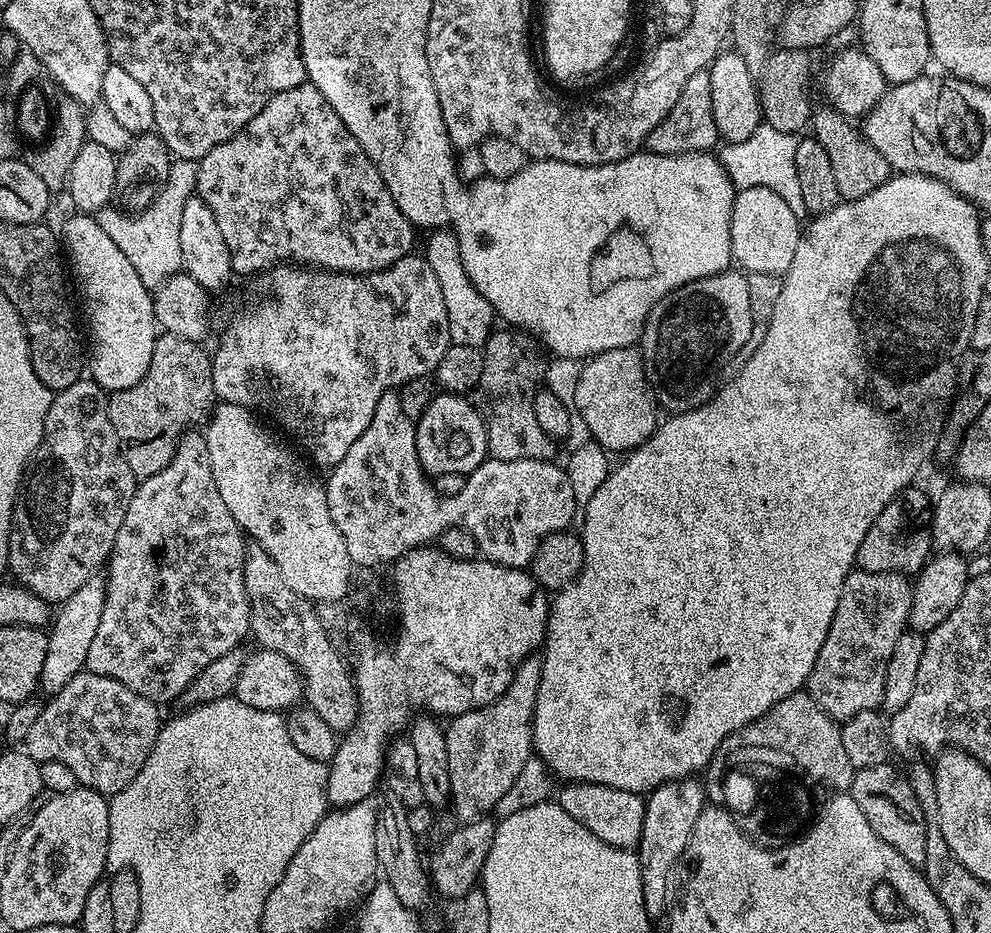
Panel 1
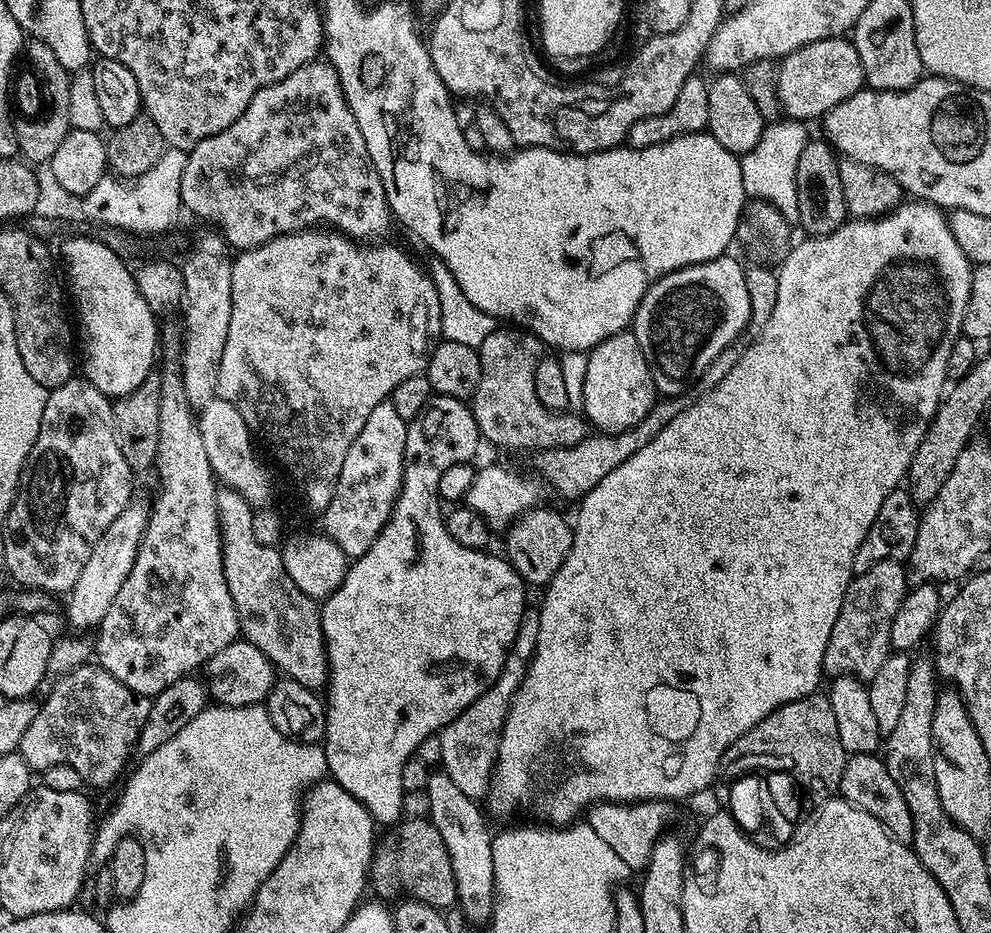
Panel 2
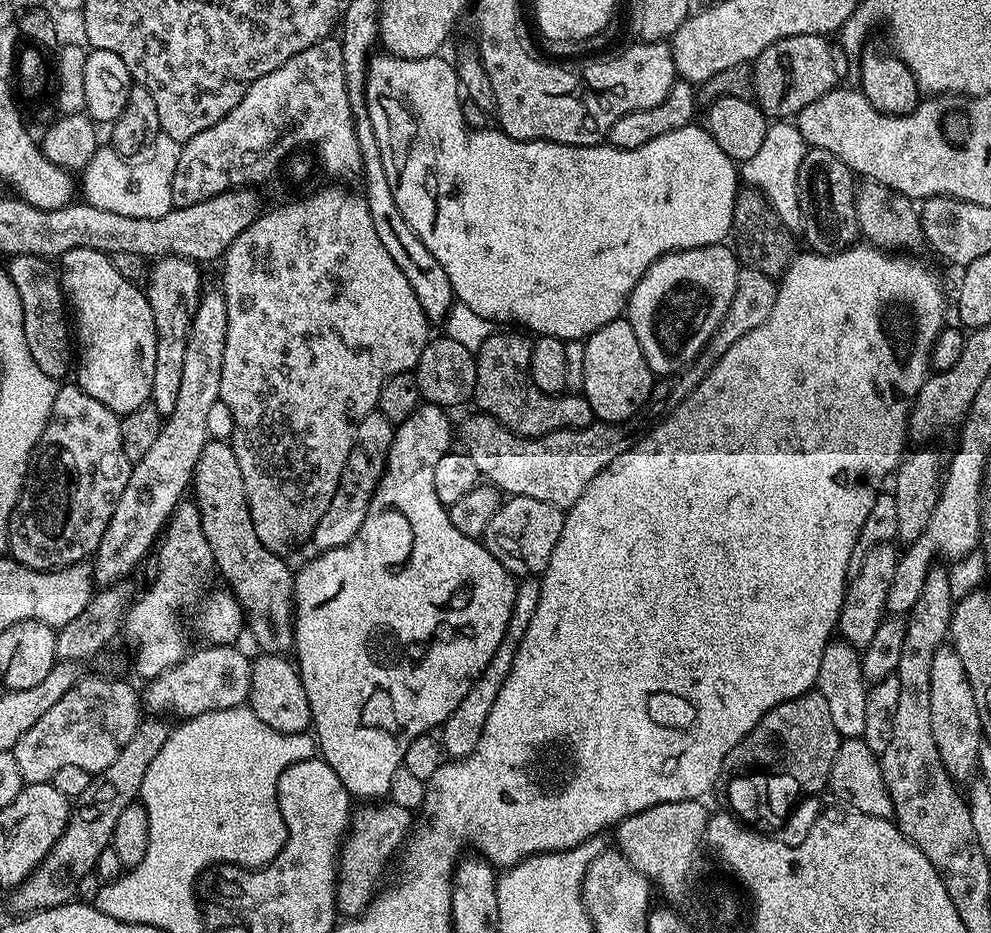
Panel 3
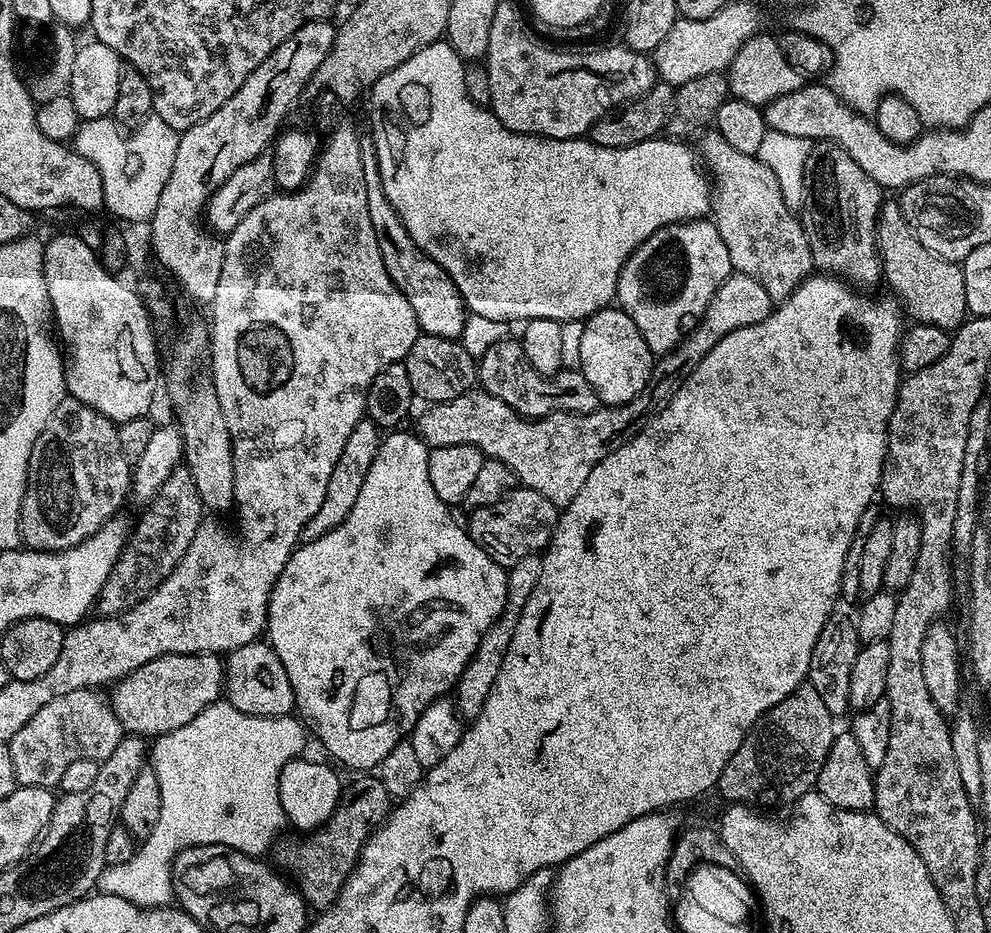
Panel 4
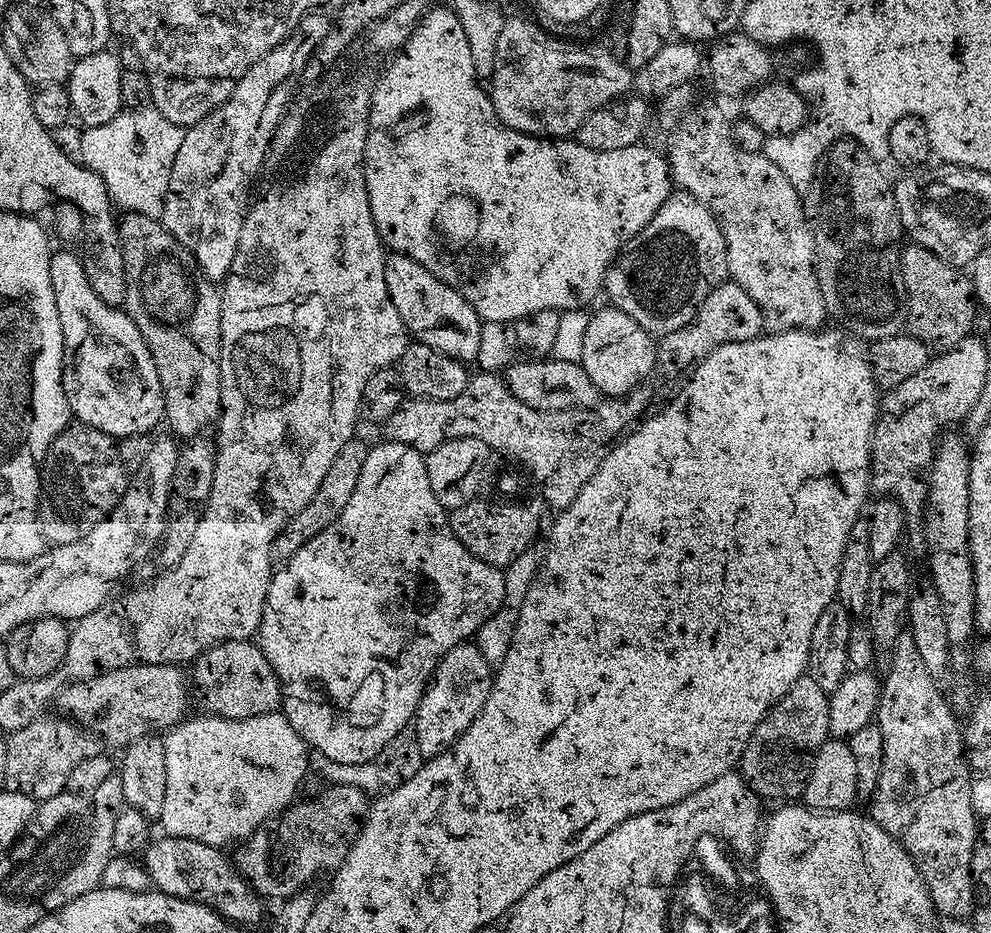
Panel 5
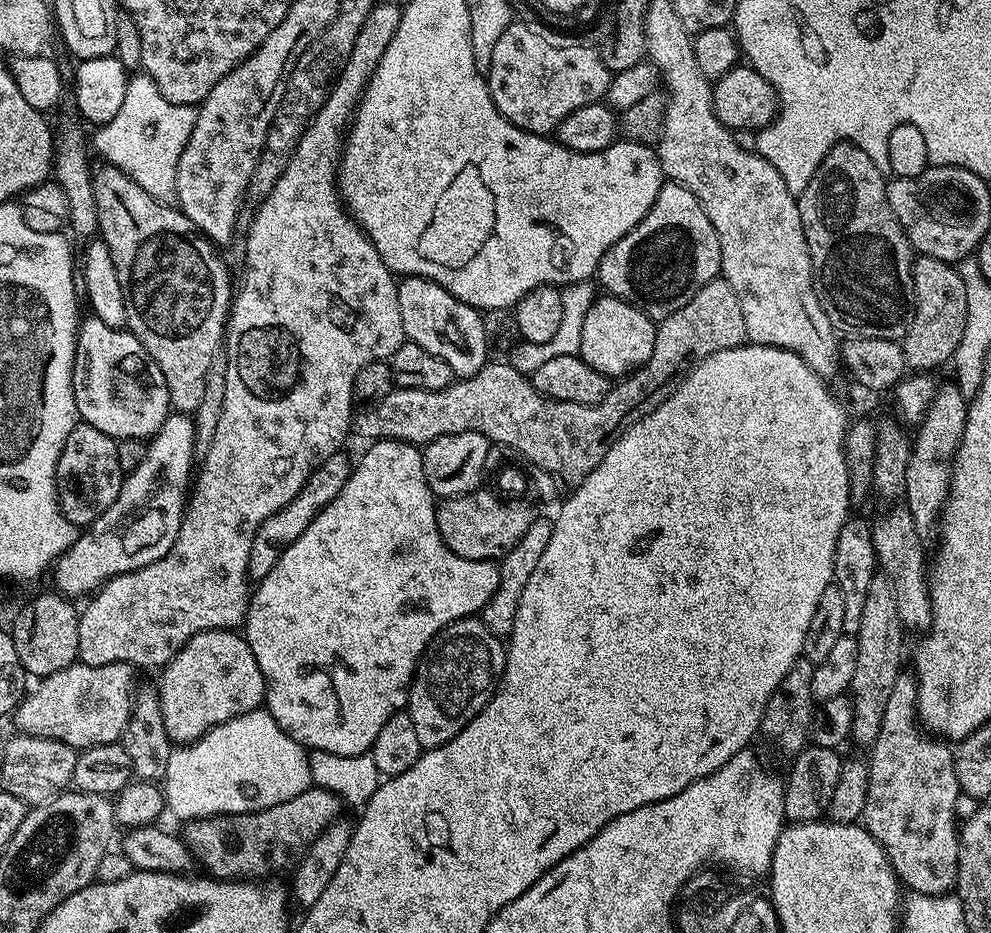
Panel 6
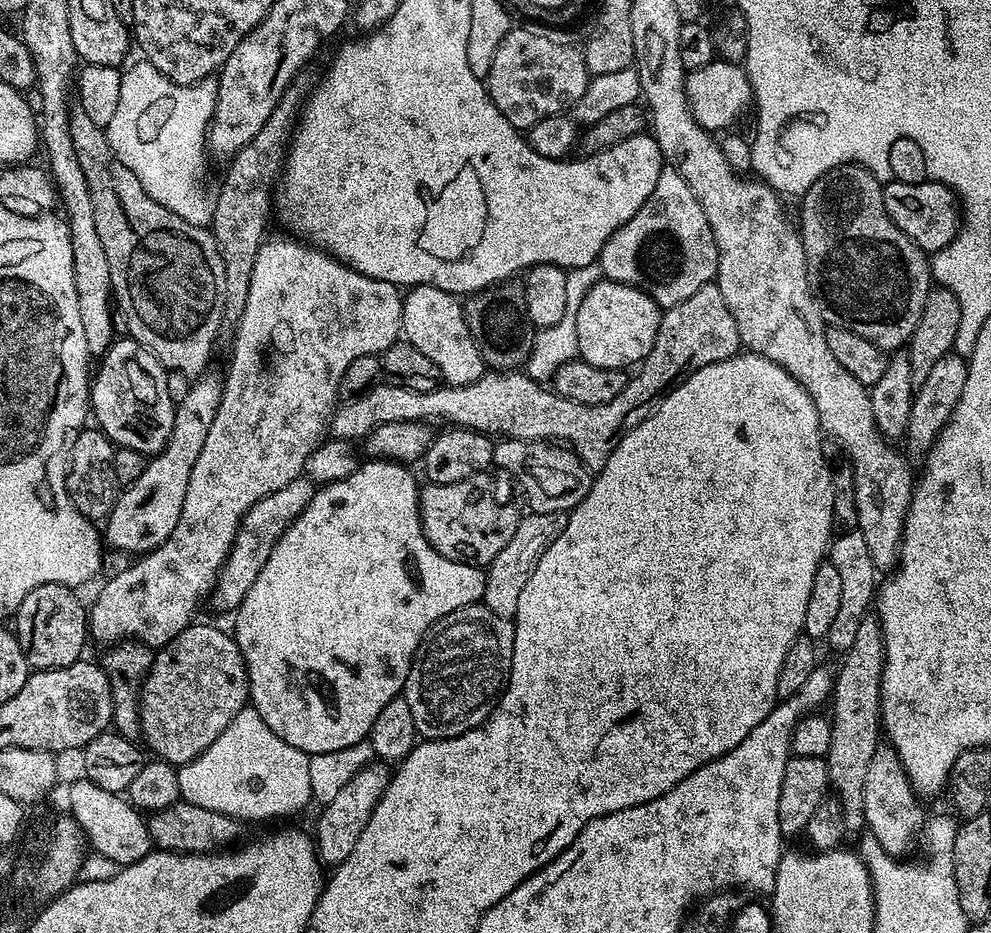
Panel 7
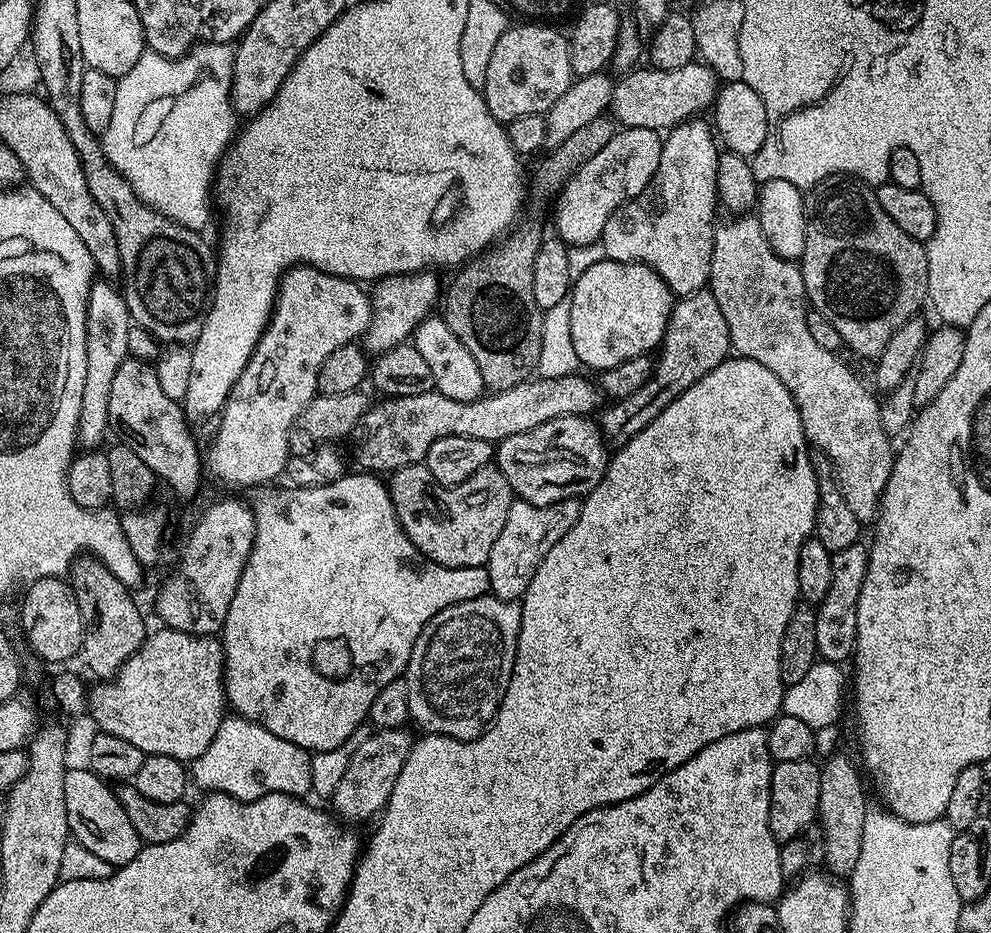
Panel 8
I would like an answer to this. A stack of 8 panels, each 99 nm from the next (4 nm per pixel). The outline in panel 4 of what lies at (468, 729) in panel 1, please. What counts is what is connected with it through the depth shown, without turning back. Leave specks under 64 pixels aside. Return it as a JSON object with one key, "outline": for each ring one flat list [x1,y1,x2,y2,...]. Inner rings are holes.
{"outline":[[539,555,522,558,522,562,511,565,507,569,508,597,504,613,498,617,482,636,482,642,478,642,478,650,474,652,474,658,468,666,454,689,454,703,457,712,465,721,470,722,486,706,486,698,494,687,494,681,498,679,498,670,502,670,502,662,506,658,506,649,510,647,510,638,514,638,514,626,518,626,518,618,522,614,522,606,526,606,526,598,534,594,534,586,538,586,538,578,542,574,542,559]]}

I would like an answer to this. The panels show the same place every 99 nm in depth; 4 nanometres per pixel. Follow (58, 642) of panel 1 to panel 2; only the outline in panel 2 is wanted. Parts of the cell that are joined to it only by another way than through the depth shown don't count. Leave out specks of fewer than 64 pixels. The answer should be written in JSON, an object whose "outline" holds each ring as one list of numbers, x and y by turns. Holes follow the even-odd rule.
{"outline":[[140,498,133,499,132,503,110,522,106,534,98,538,94,550,90,550,90,559,86,566,82,566,82,574,78,574,78,582,74,582,71,592,67,593,68,620,73,624,73,629,88,630,95,629,106,618,106,610,110,610,110,602,122,590,122,582,130,574,134,566,134,558,138,558,138,546,142,542,142,534,148,525,148,513,150,511,147,503,143,504]]}

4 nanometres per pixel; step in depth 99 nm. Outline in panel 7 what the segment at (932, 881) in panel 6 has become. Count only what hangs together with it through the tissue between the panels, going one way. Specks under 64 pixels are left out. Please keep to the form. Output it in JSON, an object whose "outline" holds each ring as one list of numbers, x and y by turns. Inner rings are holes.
{"outline":[[881,746,874,750,874,758,870,758,870,771,866,773,866,790,862,794,862,802,864,803,864,823,867,831,882,846,882,850,886,850,888,856,904,858,908,851,912,848,912,843,917,843,918,837,921,835,926,813,920,803,921,797,912,789,910,778,906,774,906,770,902,766,902,762,898,758,898,754,891,746]]}

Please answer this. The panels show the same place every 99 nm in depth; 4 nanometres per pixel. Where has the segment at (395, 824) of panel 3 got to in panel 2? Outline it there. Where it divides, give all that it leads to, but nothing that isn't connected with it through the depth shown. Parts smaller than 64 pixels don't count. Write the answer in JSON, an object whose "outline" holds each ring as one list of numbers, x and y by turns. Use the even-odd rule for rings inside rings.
{"outline":[[427,818,405,819,396,830,392,844,375,849,370,869,371,891,373,888,380,896,396,897,404,891,405,897,426,902,431,908,448,910,453,907,456,904,456,883,442,834,434,830,432,821]]}

